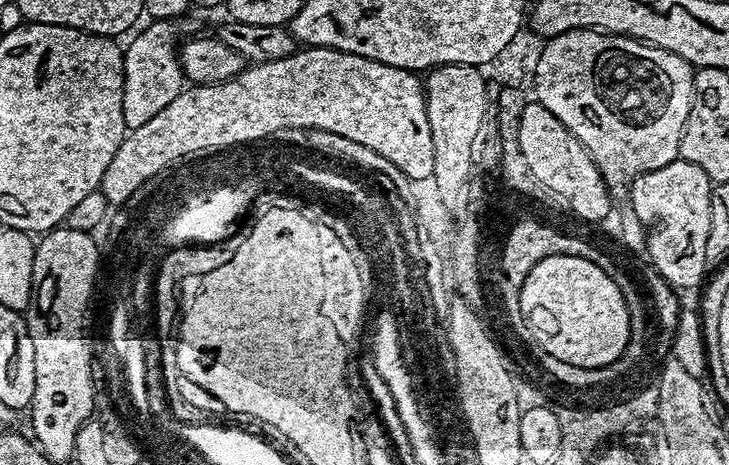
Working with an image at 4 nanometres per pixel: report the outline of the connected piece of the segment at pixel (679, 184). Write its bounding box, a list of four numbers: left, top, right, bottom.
[627,159,712,290]

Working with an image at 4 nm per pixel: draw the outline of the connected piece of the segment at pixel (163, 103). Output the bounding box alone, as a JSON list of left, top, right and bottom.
[122,20,186,130]

